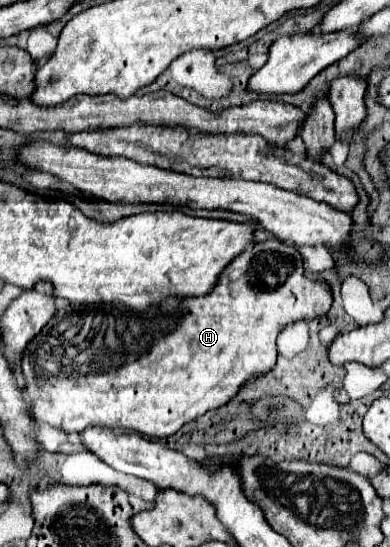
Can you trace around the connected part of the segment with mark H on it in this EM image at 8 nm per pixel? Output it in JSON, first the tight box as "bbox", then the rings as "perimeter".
{"bbox":[22,240,332,436],"perimeter":[[[266,240],[248,246],[240,256],[236,256],[226,270],[220,274],[218,284],[212,292],[198,296],[198,298],[170,298],[162,304],[156,304],[144,312],[130,310],[122,304],[90,304],[90,306],[70,306],[66,310],[58,310],[52,320],[42,328],[40,334],[36,334],[34,340],[30,340],[30,346],[26,346],[22,354],[22,376],[26,382],[24,396],[30,398],[32,416],[38,424],[50,424],[66,434],[78,434],[86,430],[88,426],[106,426],[106,428],[122,428],[122,430],[136,430],[144,436],[170,436],[178,432],[186,422],[192,422],[194,418],[202,416],[208,410],[216,410],[224,406],[238,388],[252,376],[268,372],[276,364],[276,338],[286,328],[286,324],[292,324],[302,318],[316,318],[324,316],[332,306],[332,288],[324,280],[314,280],[304,272],[304,260],[296,246],[284,244],[282,240]]]}

